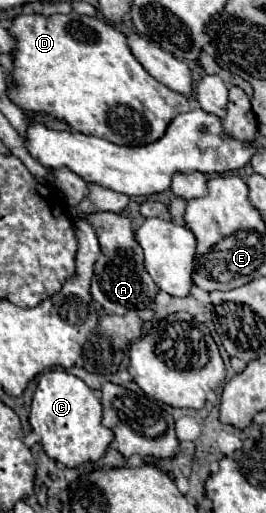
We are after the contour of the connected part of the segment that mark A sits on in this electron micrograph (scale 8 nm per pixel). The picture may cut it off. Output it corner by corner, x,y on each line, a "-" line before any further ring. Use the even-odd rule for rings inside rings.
81,213
79,219
87,219
93,225
97,239
99,239
99,245
101,245
101,257
95,263
95,275
91,281
93,299
109,315
125,315
127,311
153,307
153,301
155,301
159,287
155,285
151,275
145,271
143,249
135,241
133,221
121,213
91,213
91,215

